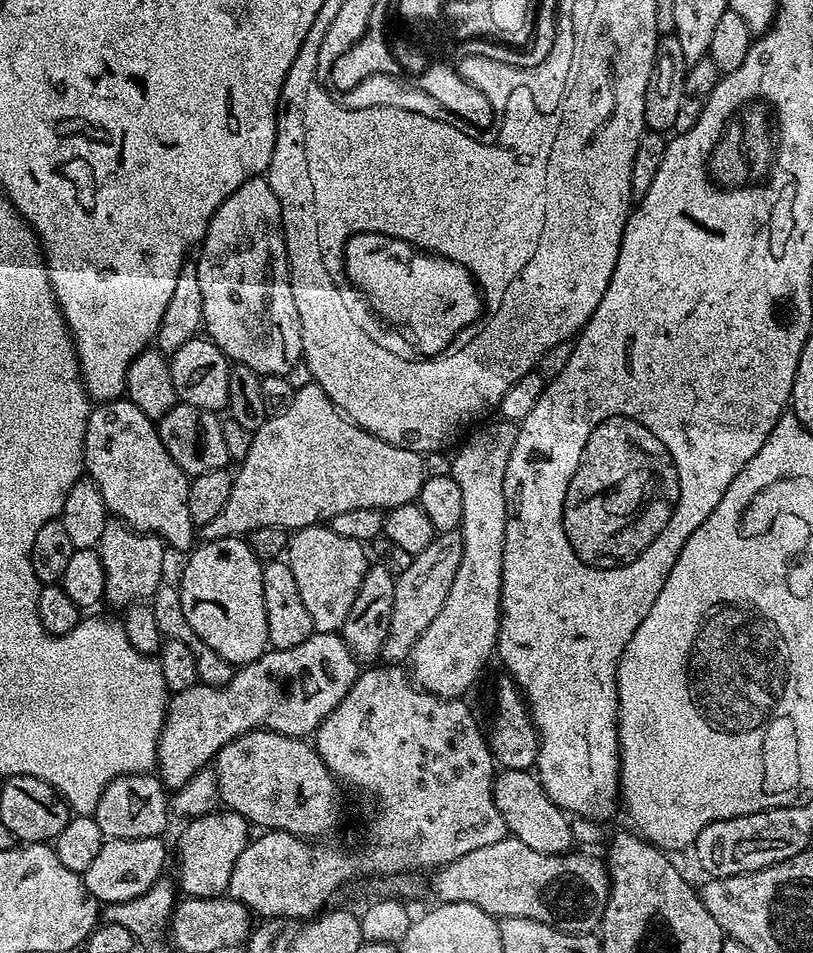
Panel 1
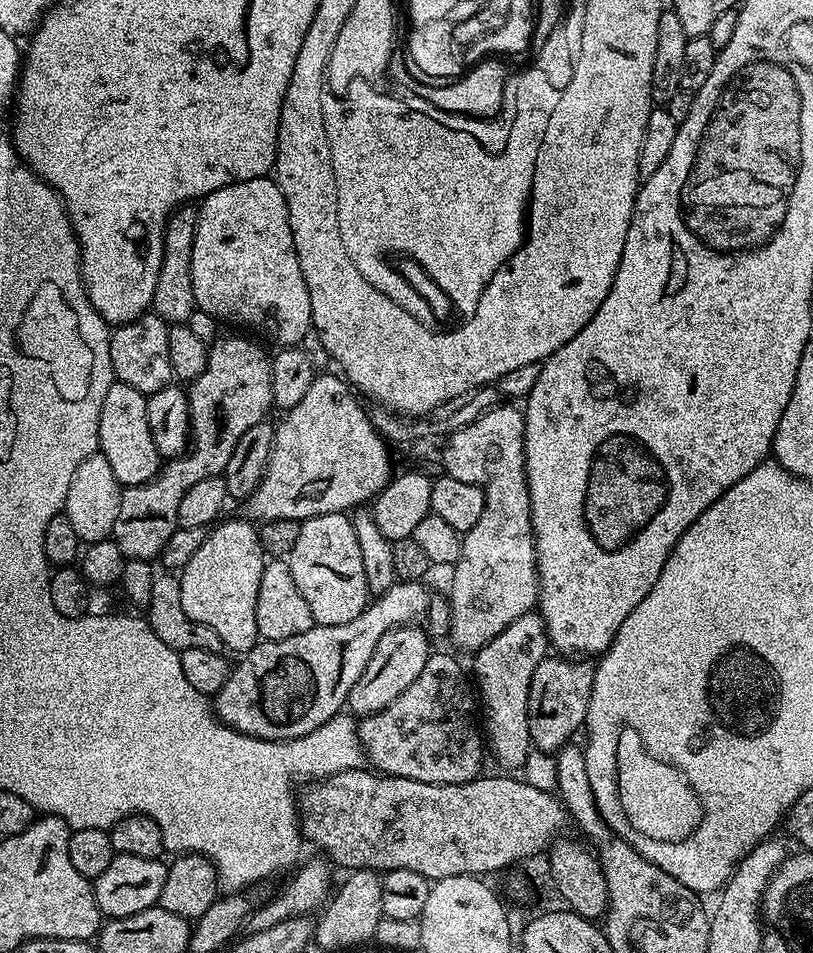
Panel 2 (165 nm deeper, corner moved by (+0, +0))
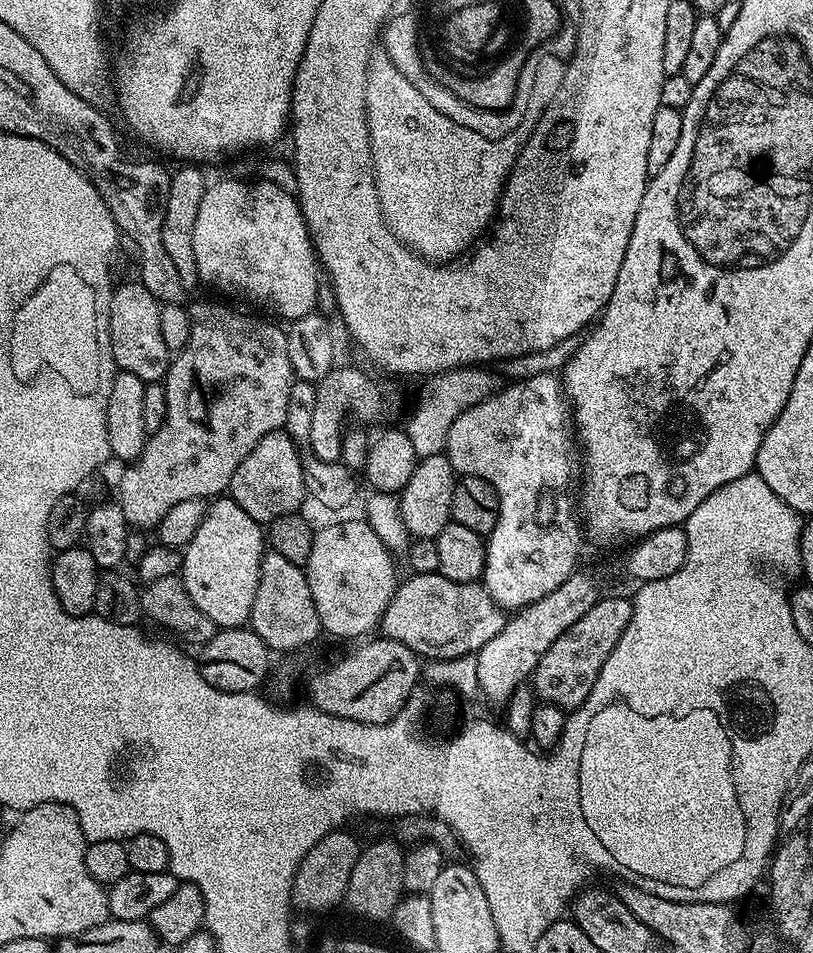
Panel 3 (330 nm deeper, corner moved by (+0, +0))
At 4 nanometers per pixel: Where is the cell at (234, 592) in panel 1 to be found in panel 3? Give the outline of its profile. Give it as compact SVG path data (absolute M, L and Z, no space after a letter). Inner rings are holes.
M216 498L208 504L208 512L202 518L202 526L198 526L198 534L190 538L190 542L182 550L182 579L186 586L186 594L190 594L190 602L216 624L217 629L243 628L251 621L254 594L258 590L260 577L260 560L266 551L266 532L260 521L250 518L242 506L238 506L231 498Z

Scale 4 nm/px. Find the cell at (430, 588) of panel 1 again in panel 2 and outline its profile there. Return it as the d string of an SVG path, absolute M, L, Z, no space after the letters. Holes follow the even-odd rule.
M420 626L392 628L386 634L382 634L382 638L378 638L366 670L362 670L358 682L354 682L348 695L347 707L353 708L351 711L357 717L372 716L376 712L386 710L386 706L390 706L390 702L394 702L394 698L398 698L398 694L402 694L402 690L406 690L406 686L410 686L410 682L418 678L418 674L422 674L422 666L426 666L430 655L430 647L428 648L429 633L421 628Z

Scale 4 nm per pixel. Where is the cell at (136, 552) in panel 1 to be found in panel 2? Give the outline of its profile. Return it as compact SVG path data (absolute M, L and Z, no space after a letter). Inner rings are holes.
M224 336L216 345L213 343L209 347L206 370L202 370L202 374L198 374L198 378L187 385L186 391L192 419L192 435L187 453L169 459L163 465L160 475L154 479L125 487L122 491L118 516L110 536L127 559L155 561L170 539L170 534L174 534L178 526L178 506L186 495L186 490L190 490L194 482L202 482L202 478L221 475L230 462L230 454L234 454L234 446L238 446L238 438L242 438L250 426L265 423L267 416L264 415L268 408L273 407L272 361L269 353L264 353L254 341L247 340L244 336Z

